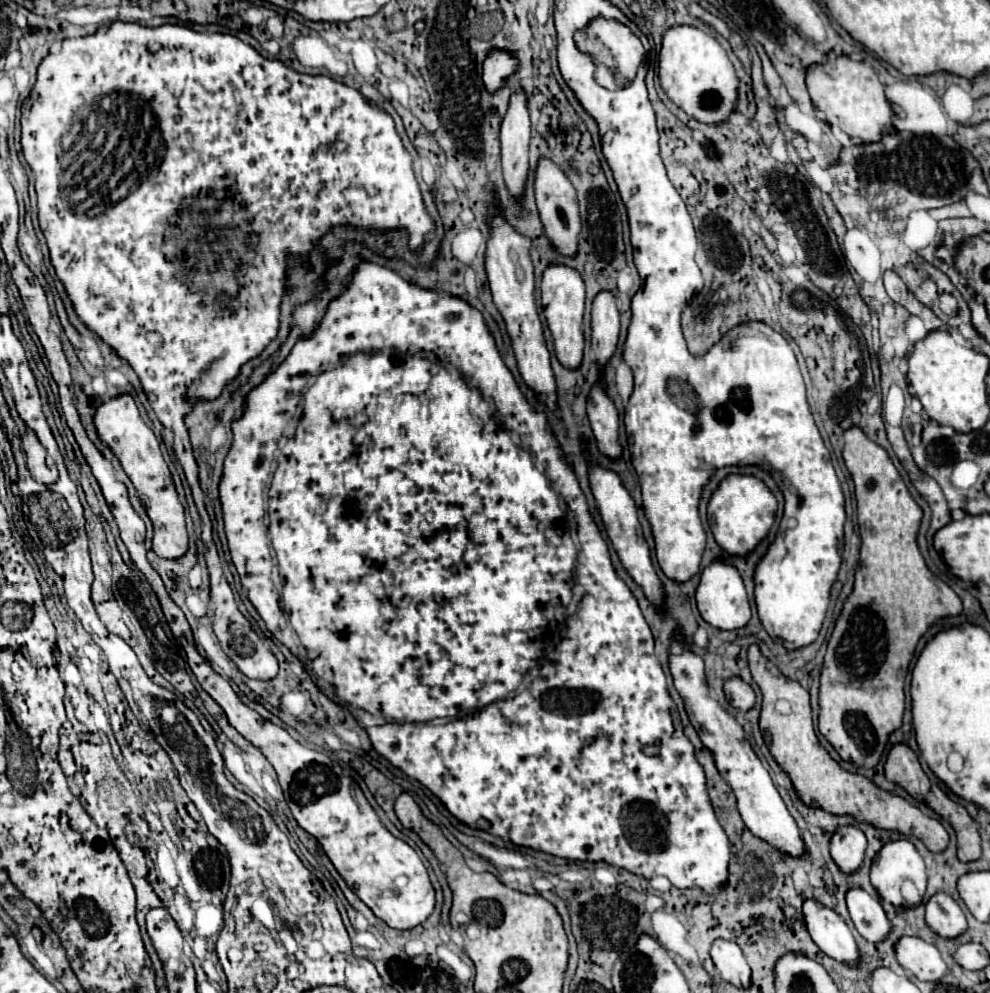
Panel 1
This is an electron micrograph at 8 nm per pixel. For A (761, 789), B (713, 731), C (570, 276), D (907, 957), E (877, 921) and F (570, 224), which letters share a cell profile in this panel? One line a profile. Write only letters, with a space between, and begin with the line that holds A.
A B
C
D
E
F

